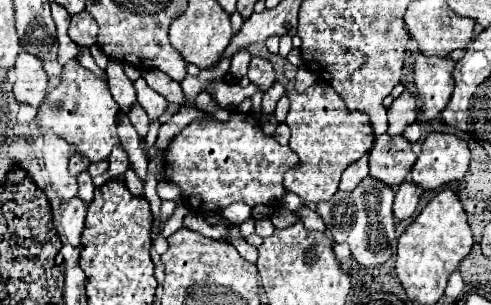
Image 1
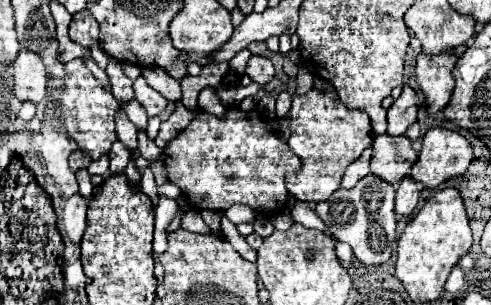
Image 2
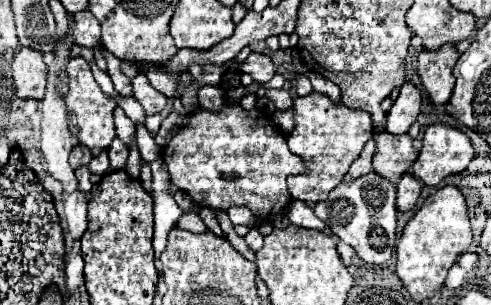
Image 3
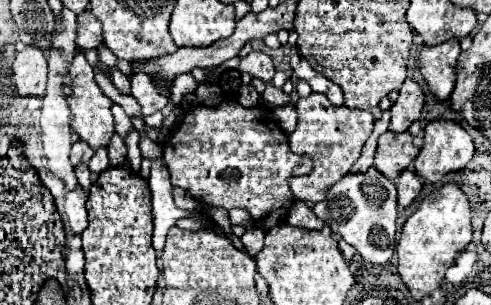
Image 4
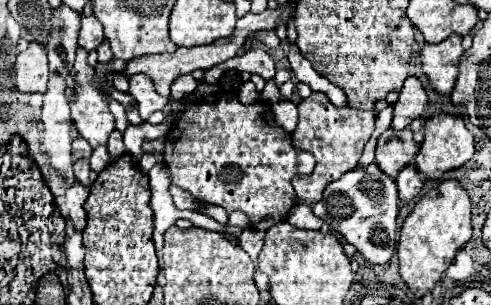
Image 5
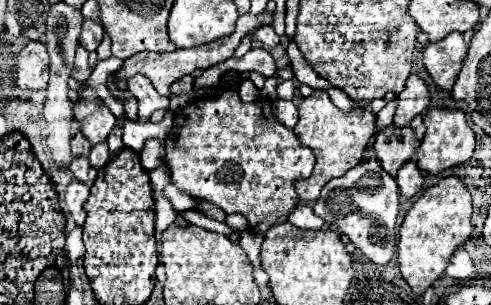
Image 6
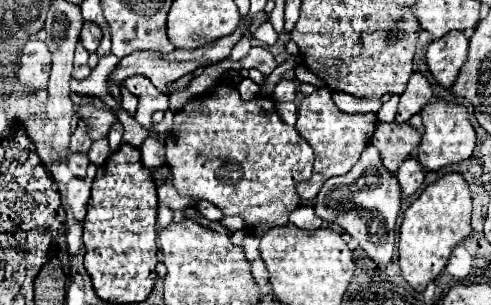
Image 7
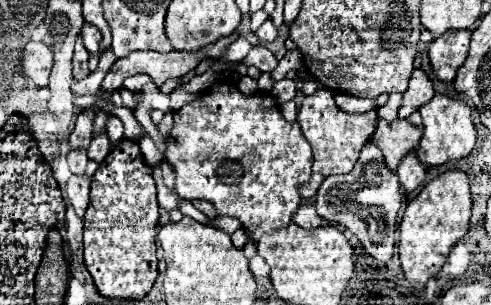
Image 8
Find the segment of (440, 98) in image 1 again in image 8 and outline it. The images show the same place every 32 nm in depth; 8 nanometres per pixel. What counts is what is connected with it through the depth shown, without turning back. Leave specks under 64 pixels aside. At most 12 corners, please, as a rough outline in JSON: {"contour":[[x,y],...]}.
{"contour":[[444,32],[428,58],[440,80],[452,82],[464,64],[470,32]]}

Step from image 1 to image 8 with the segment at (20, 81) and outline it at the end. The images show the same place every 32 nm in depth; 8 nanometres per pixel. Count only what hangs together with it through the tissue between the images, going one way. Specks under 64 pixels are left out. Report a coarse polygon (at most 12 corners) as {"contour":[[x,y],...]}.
{"contour":[[44,42],[24,48],[24,74],[48,84],[52,50]]}

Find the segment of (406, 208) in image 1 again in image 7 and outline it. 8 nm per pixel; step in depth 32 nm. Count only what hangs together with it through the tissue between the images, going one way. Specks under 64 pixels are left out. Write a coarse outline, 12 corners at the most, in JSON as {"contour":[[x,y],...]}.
{"contour":[[410,156],[398,168],[402,194],[410,196],[424,182],[424,168]]}

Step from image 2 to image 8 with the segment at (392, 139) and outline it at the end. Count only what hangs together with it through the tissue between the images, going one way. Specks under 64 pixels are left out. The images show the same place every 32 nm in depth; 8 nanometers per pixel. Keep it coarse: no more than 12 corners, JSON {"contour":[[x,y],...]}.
{"contour":[[380,118],[370,140],[396,170],[422,130],[406,118]]}

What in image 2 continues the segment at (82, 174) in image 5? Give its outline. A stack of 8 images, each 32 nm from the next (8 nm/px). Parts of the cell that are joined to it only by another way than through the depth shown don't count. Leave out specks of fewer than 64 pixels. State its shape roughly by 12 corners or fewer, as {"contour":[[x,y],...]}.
{"contour":[[86,168],[76,172],[80,194],[88,198],[92,194],[92,182]]}

